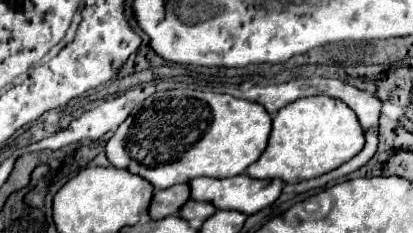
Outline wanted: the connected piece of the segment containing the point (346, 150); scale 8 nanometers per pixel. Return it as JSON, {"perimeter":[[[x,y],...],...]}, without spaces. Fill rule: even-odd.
{"perimeter":[[[328,96],[300,98],[272,118],[272,132],[268,148],[262,156],[248,166],[252,178],[280,178],[284,182],[300,182],[322,176],[358,154],[364,146],[364,132],[360,130],[356,114],[344,102]]]}

